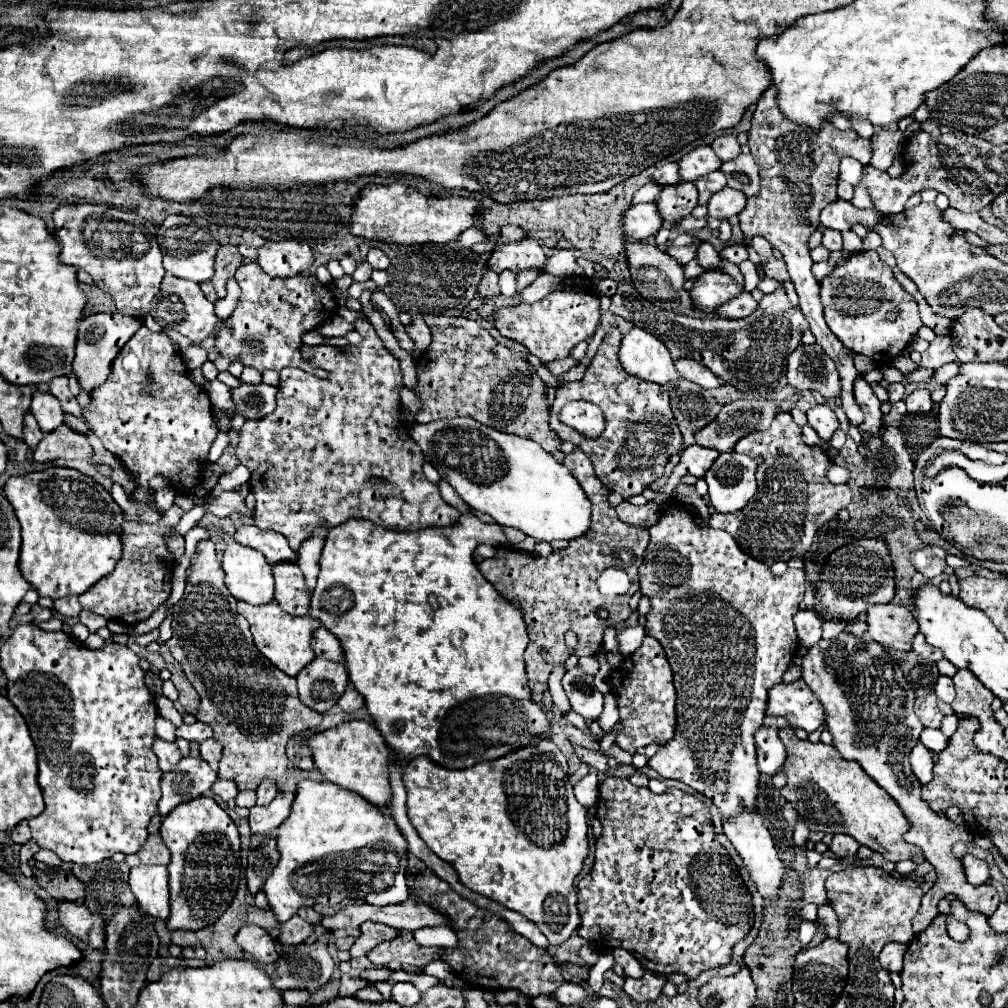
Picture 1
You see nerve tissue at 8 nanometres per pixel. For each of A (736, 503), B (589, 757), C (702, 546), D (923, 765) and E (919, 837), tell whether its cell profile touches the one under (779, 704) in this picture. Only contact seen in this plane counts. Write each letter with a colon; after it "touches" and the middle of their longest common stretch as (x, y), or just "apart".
A: apart
B: apart
C: touches (767, 696)
D: apart
E: touches (817, 698)

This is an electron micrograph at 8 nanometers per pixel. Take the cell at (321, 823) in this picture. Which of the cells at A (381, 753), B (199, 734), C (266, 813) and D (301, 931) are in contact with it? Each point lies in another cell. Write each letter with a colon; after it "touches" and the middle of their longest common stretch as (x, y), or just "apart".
A: touches (356, 792)
B: apart
C: touches (287, 816)
D: touches (287, 920)

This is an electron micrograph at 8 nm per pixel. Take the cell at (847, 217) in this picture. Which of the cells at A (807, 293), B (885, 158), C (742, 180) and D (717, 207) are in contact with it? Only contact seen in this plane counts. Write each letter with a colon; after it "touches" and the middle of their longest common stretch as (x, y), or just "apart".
A: touches (825, 207)
B: apart
C: apart
D: apart

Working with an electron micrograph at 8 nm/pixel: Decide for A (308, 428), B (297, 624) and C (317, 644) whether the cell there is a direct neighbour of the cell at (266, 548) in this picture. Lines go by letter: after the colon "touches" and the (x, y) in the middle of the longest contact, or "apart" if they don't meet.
A: touches (277, 533)
B: apart
C: apart

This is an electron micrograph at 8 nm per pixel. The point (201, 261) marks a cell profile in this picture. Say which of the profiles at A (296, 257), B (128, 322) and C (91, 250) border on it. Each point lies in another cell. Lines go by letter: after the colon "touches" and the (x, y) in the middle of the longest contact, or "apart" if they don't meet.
A: apart
B: apart
C: touches (161, 253)

